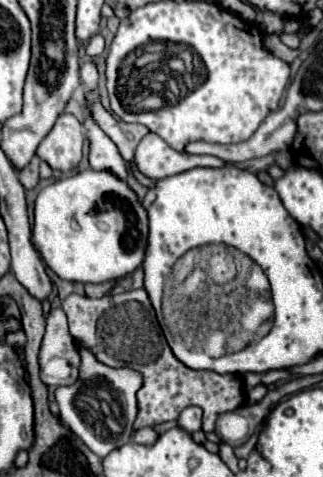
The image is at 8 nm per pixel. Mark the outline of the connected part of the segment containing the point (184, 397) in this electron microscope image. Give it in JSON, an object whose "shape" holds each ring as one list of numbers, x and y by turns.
{"shape":[[141,288,141,290,129,290,129,292,123,292,123,294,115,294,115,296,97,298,97,300,87,298,87,296,79,296,79,294,71,294,69,298,63,300,63,306,61,306,61,308,63,308,63,312,67,314,71,336,73,336,83,348,89,348,89,352,93,352,93,356,95,356,97,360,101,360,101,364,111,366,111,368,129,366,129,368,133,368,133,370,137,370,137,372,143,374,143,386,141,386,139,392,137,392,137,408,139,408,139,412,137,412,137,418,135,418,135,430,139,430,139,428,143,428,143,426,155,426,155,424,161,424,161,422,167,422,167,420,177,420,177,416,181,414,183,408,187,408,187,406,201,406,201,408,203,408,203,432,211,432,211,430,215,430,215,422,217,422,217,416,219,416,219,414,231,412,231,410,235,410,235,408,239,408,239,406,243,404,245,396,243,396,243,378,241,378,241,376,237,376,237,374,225,374,225,376,221,376,221,374,209,372,209,370,199,370,199,372,197,372,197,370,187,368,185,364,181,364,181,362,173,356,173,352,171,352,171,348,169,348,163,332,161,332,161,326,159,326,159,322,157,322,157,318,155,318,155,312,153,312,153,306,151,306,151,302,149,302,149,298,147,298,147,292,145,292,143,288]]}

